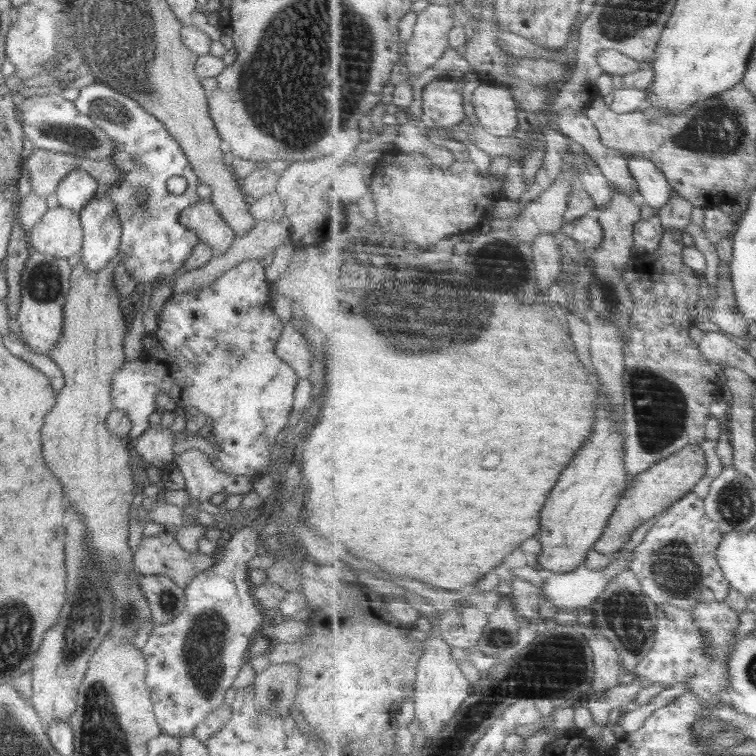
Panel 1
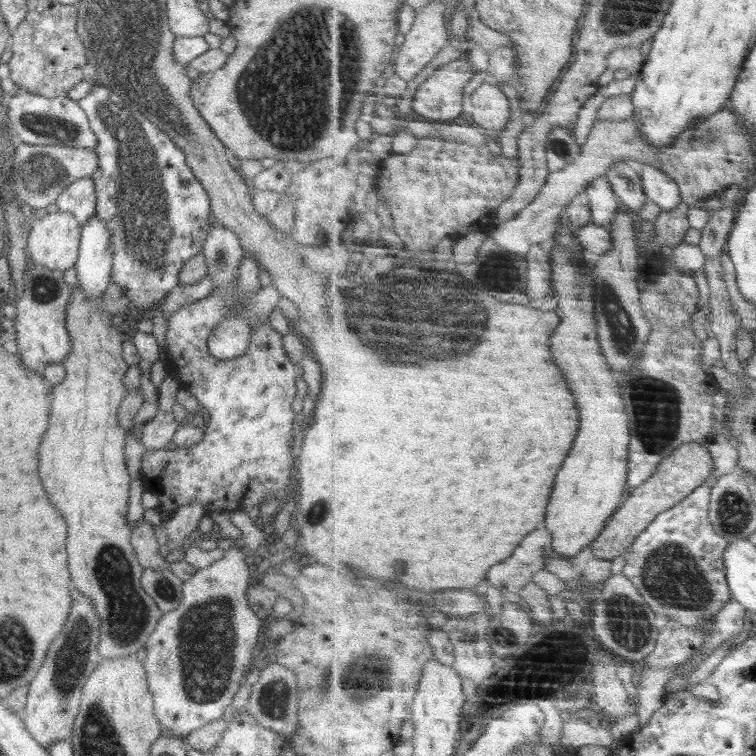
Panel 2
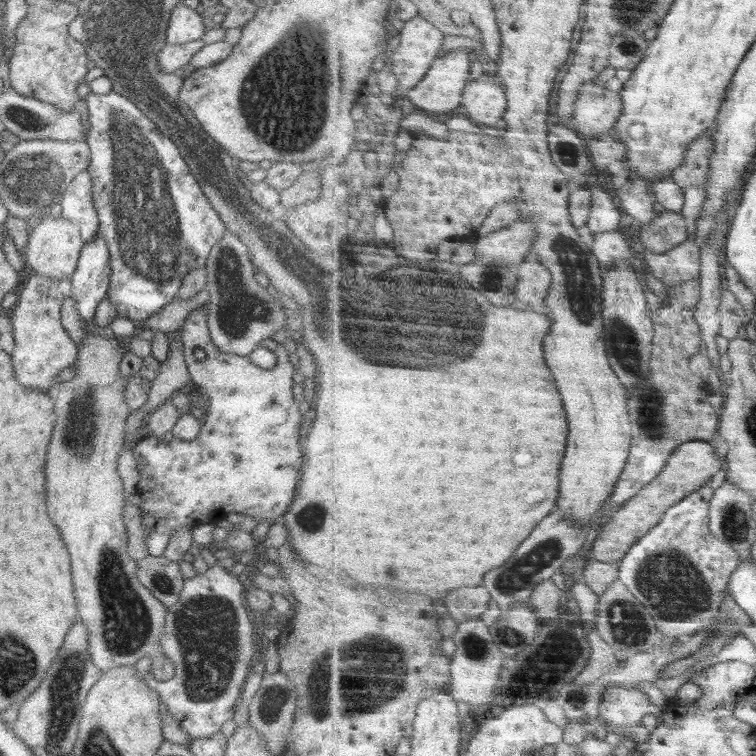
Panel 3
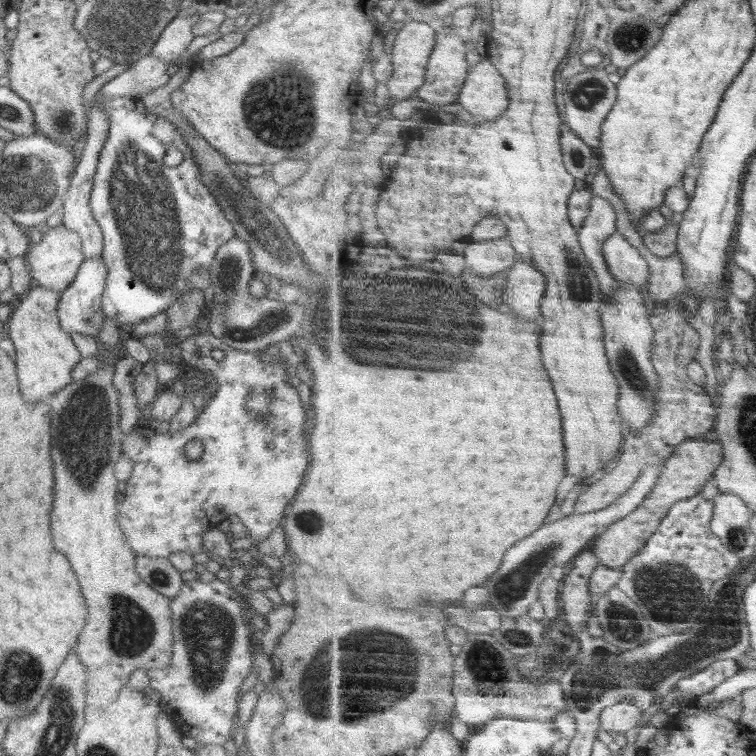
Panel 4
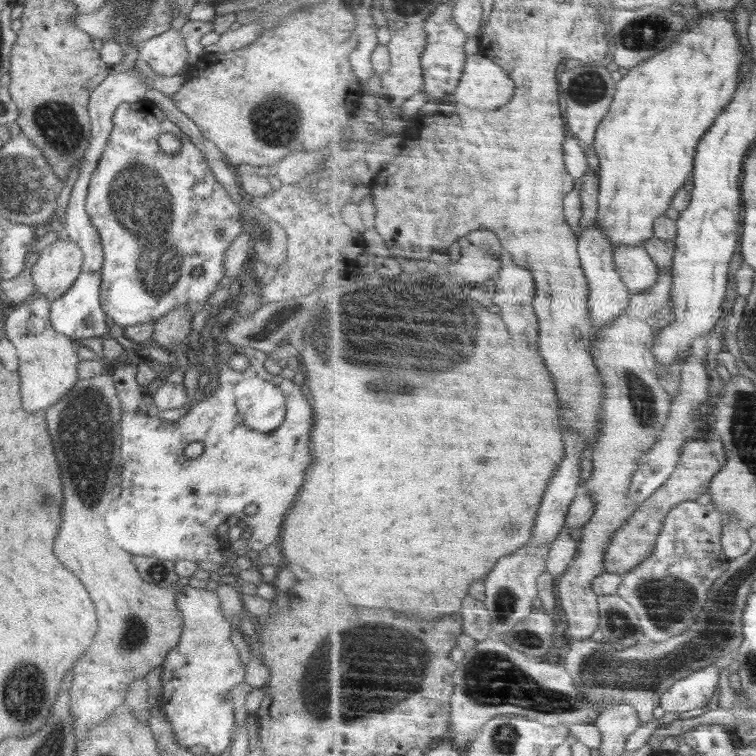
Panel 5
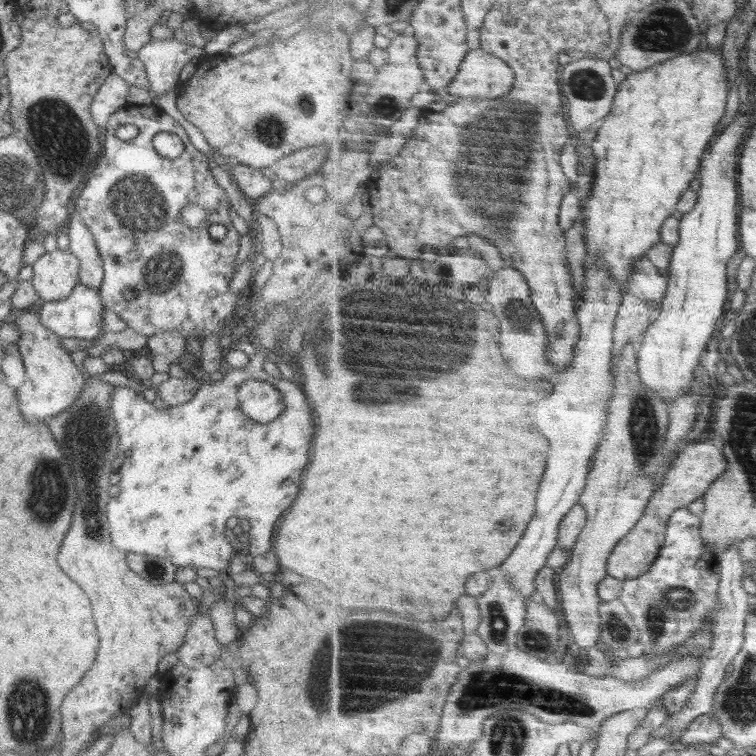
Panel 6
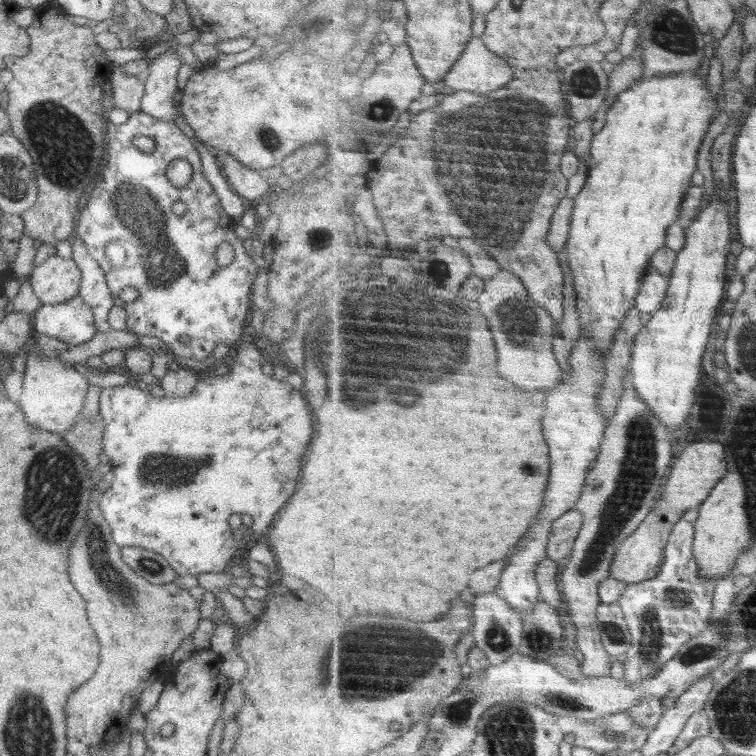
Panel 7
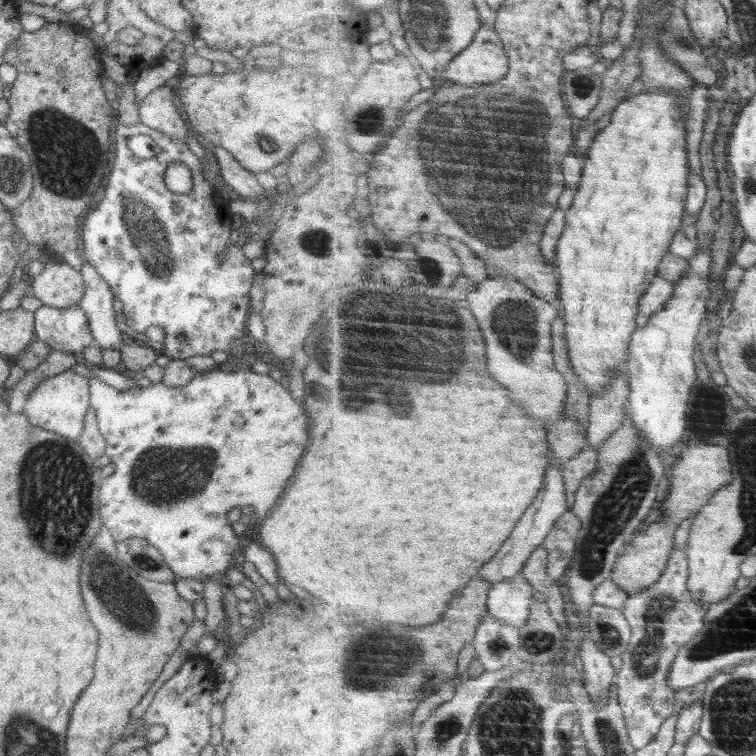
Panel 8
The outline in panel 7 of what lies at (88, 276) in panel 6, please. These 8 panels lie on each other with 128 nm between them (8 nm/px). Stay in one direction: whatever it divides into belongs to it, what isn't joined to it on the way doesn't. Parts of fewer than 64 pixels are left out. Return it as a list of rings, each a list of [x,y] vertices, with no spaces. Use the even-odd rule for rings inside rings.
[[[76,237],[72,244],[72,259],[80,269],[79,295],[87,302],[94,313],[96,332],[110,332],[109,310],[115,305],[105,279],[104,271],[92,256],[88,255],[84,241]]]

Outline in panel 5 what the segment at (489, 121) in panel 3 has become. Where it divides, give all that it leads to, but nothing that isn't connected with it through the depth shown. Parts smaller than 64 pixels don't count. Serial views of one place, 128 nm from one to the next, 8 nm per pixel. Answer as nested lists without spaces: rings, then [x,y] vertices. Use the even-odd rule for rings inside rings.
[[[481,52],[470,56],[467,60],[467,68],[465,69],[463,80],[454,93],[456,100],[468,104],[470,109],[488,112],[500,110],[500,108],[506,106],[515,97],[517,84],[513,78],[510,78],[511,74],[508,74],[504,67],[498,66],[498,64],[495,59],[492,60],[492,58],[484,56]]]

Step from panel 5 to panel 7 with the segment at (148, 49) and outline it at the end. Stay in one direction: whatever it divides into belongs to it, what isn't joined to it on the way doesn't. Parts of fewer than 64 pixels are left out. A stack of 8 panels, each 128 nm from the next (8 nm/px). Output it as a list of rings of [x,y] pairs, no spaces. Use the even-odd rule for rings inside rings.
[[[175,45],[170,46],[168,50],[164,51],[158,56],[155,56],[154,58],[150,58],[150,56],[147,54],[147,51],[124,47],[120,47],[115,50],[113,48],[104,50],[103,53],[106,55],[106,58],[111,62],[112,65],[127,66],[130,63],[135,63],[137,60],[145,61],[145,72],[147,78],[144,81],[145,93],[143,100],[141,101],[140,111],[149,114],[150,117],[159,121],[168,122],[174,121],[176,119],[178,108],[174,106],[174,99],[172,99],[172,97],[178,90],[176,86],[176,76],[182,62],[180,55],[175,51]]]

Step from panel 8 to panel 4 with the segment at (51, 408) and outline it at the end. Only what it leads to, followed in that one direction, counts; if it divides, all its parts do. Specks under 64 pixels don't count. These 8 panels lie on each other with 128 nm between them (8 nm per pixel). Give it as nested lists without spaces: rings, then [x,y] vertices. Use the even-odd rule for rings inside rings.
[[[35,284],[23,294],[20,305],[9,316],[8,336],[16,349],[17,379],[26,402],[42,402],[70,384],[72,369],[82,358],[72,338],[58,324],[60,297],[61,293]]]

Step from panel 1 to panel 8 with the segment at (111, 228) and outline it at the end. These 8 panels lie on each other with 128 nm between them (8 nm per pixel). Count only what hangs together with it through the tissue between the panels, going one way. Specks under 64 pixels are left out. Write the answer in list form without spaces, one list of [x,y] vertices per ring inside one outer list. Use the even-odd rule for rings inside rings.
[[[42,305],[34,312],[35,340],[42,340],[52,349],[80,354],[86,347],[94,343],[87,316],[79,305],[68,308],[54,308]]]

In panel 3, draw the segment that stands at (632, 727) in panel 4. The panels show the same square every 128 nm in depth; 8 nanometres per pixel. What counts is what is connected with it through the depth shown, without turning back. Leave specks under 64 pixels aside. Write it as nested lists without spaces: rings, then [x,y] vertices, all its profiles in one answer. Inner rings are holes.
[[[610,687],[600,708],[600,715],[608,724],[626,730],[640,725],[646,715],[660,716],[665,709],[666,707],[654,706],[650,696],[642,690]]]

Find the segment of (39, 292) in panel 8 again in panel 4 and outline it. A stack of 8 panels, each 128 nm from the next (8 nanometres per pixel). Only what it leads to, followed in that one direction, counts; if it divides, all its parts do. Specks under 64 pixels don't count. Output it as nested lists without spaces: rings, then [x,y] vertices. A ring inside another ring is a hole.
[[[61,224],[56,228],[50,228],[43,235],[35,234],[35,236],[38,245],[31,245],[31,249],[24,256],[29,273],[35,284],[61,293],[73,282],[80,264],[85,260],[79,234]]]

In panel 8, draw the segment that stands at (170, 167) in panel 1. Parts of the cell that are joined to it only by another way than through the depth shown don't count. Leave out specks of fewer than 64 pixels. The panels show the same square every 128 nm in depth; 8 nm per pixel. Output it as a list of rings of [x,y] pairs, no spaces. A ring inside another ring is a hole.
[[[142,121],[138,124],[134,124],[134,126],[126,126],[125,124],[117,123],[114,132],[112,132],[112,143],[112,172],[110,172],[110,176],[106,178],[104,190],[101,191],[99,199],[88,211],[86,218],[81,224],[80,235],[82,237],[82,242],[84,243],[81,254],[82,258],[94,266],[95,270],[98,271],[98,274],[108,283],[113,294],[117,296],[118,300],[124,305],[122,312],[126,325],[137,333],[146,333],[150,326],[160,327],[164,330],[164,335],[166,335],[163,341],[165,349],[161,353],[165,354],[165,356],[168,356],[170,359],[184,360],[190,358],[190,356],[208,356],[215,350],[232,352],[232,340],[247,335],[246,325],[251,310],[249,305],[249,294],[254,281],[253,276],[255,275],[255,271],[252,269],[251,260],[246,258],[243,254],[243,250],[231,243],[232,228],[229,221],[232,218],[232,215],[227,212],[228,207],[226,206],[226,200],[219,196],[219,193],[211,187],[209,184],[210,179],[207,175],[204,175],[205,172],[204,166],[202,165],[202,159],[199,159],[192,153],[188,148],[188,144],[175,141],[171,136],[142,124]],[[136,134],[151,136],[160,147],[160,153],[148,159],[143,159],[134,155],[134,153],[128,149],[126,142],[128,142],[128,139],[131,136],[136,136]],[[173,162],[184,163],[190,169],[193,178],[193,188],[188,194],[174,194],[174,192],[170,192],[165,186],[164,173],[168,164]],[[220,250],[226,250],[226,255],[224,255],[224,261],[222,262],[218,262],[218,258],[216,258],[216,254],[218,254]]]

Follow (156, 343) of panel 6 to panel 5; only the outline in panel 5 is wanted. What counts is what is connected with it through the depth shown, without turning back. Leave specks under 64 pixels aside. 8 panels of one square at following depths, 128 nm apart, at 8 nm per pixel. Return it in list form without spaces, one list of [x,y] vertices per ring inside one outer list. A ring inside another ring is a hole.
[[[187,306],[174,307],[164,317],[153,323],[154,333],[150,340],[154,340],[164,349],[170,344],[182,342],[192,331],[193,313]]]

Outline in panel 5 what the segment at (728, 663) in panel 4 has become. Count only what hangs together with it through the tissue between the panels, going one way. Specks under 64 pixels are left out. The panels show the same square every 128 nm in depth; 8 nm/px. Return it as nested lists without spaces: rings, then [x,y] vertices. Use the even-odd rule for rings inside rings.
[[[716,665],[708,666],[674,684],[674,687],[664,694],[660,704],[665,711],[680,714],[707,706],[720,686],[720,679],[722,679],[720,668]]]

